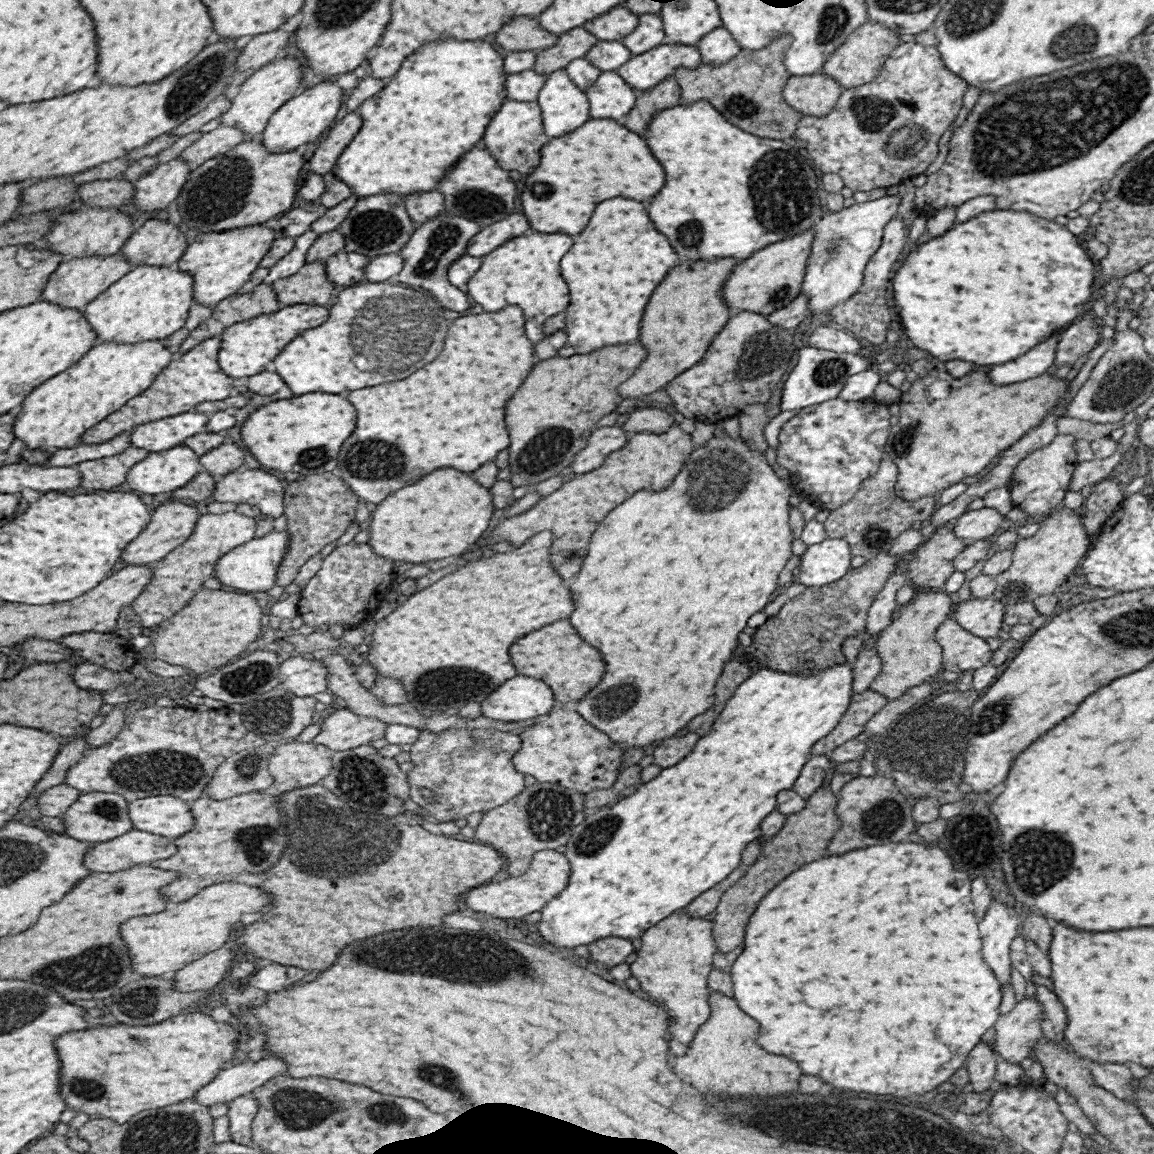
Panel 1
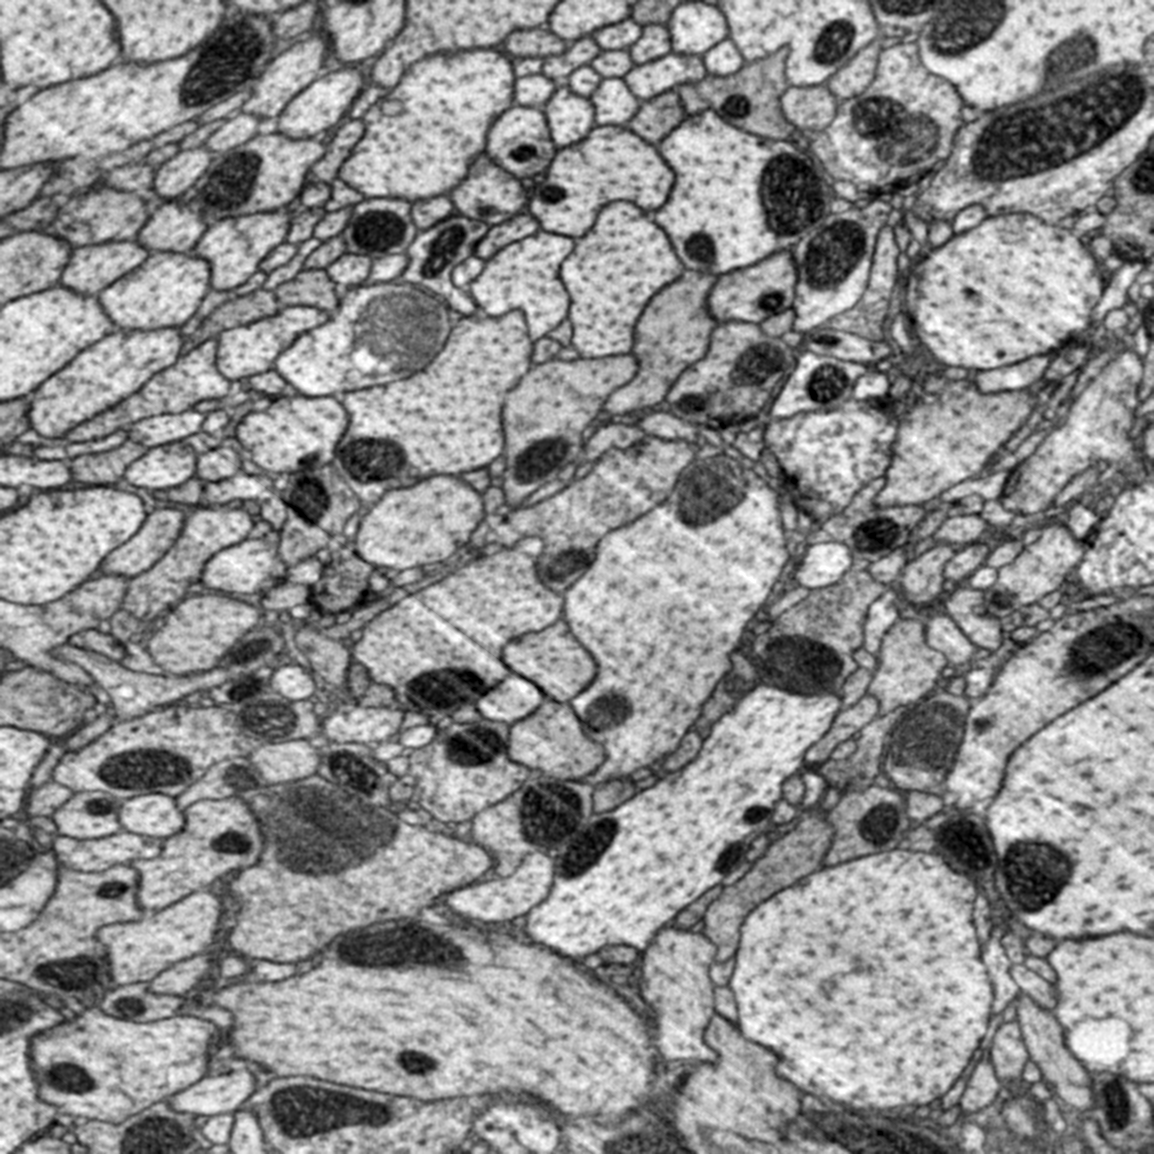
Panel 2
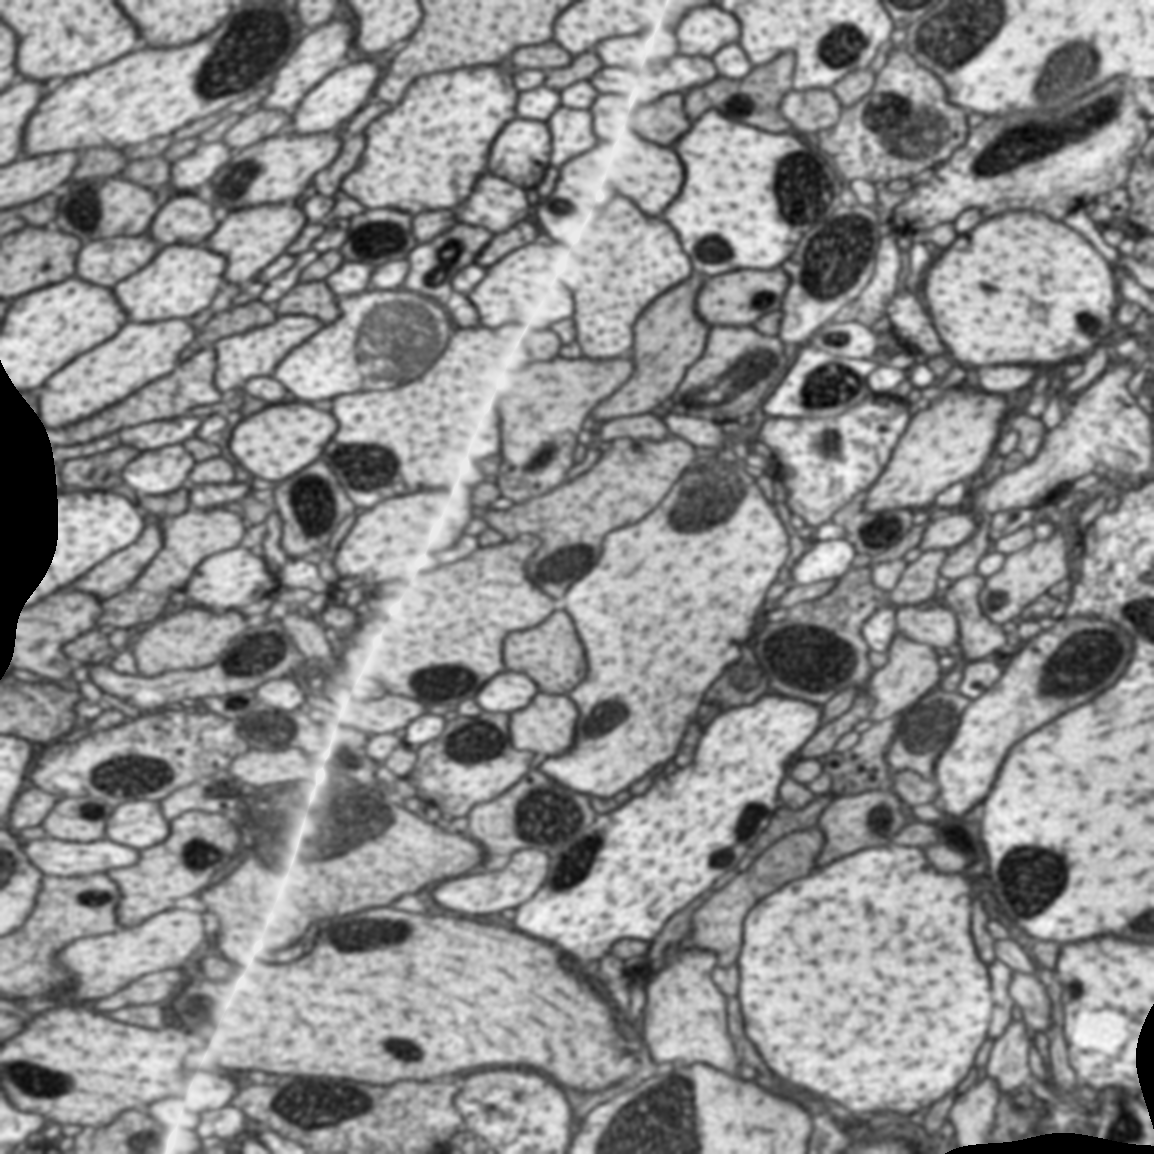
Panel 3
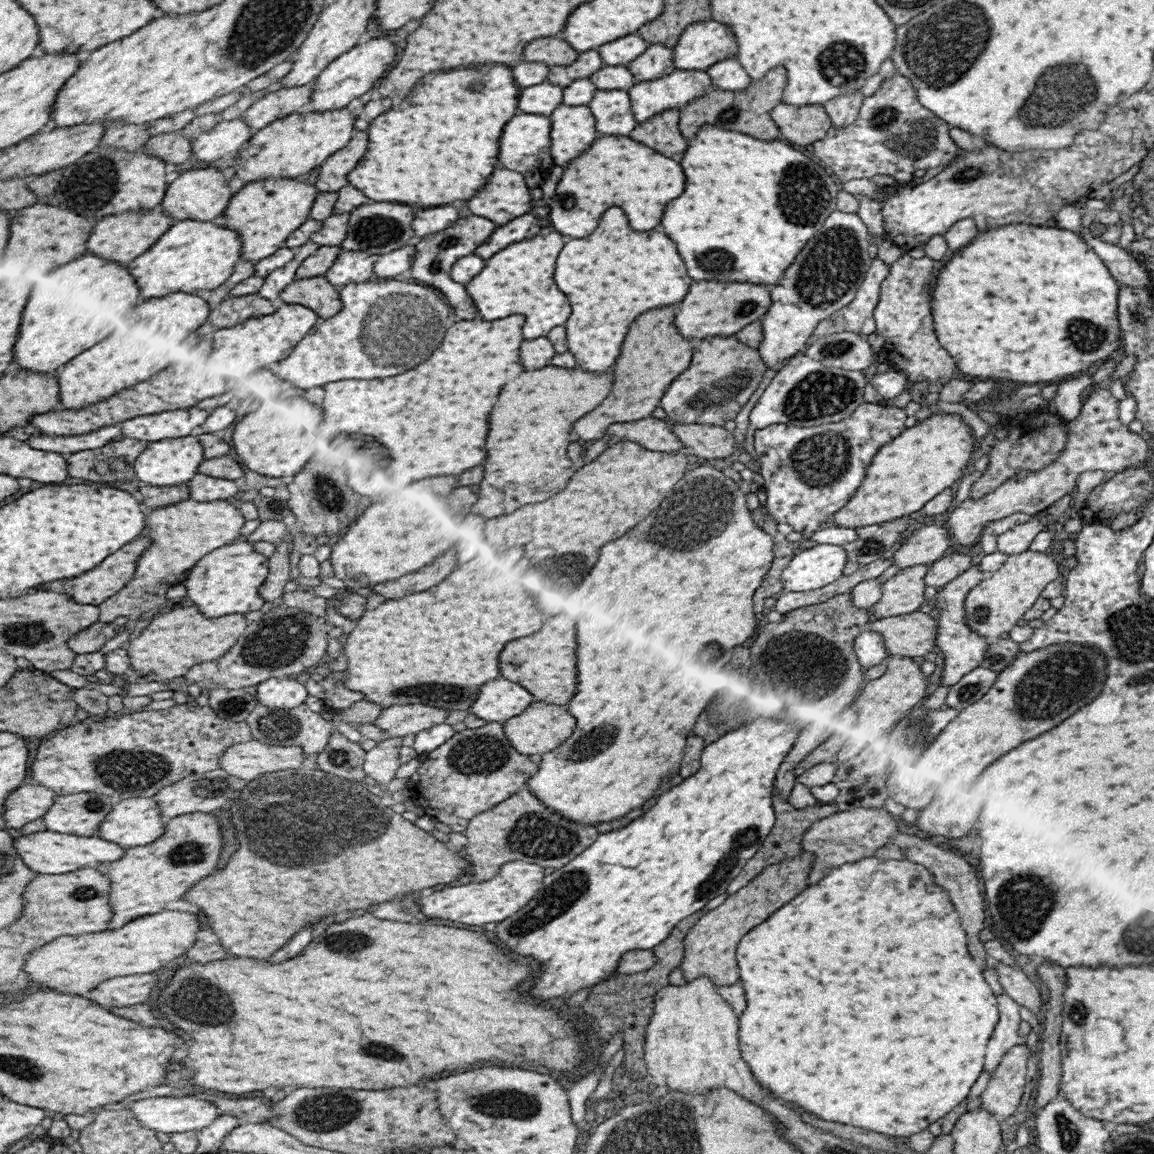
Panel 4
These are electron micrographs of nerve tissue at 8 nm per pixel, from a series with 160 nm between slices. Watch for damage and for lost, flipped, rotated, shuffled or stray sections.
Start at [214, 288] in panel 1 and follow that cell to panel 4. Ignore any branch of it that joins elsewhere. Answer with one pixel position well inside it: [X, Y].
[264, 214]

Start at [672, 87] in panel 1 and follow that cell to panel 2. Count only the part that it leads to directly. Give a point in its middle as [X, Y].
[656, 117]

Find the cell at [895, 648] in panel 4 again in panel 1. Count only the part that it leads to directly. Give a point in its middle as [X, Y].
[969, 652]

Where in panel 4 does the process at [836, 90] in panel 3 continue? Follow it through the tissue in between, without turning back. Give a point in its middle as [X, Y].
[843, 109]

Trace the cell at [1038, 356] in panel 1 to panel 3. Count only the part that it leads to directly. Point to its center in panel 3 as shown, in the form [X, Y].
[1000, 378]

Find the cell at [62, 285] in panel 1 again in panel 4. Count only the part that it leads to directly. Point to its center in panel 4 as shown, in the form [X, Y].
[124, 237]

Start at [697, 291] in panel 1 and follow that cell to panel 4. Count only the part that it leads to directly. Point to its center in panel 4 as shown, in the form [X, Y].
[652, 355]

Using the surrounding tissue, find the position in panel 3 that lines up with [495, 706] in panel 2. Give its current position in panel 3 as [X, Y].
[498, 699]

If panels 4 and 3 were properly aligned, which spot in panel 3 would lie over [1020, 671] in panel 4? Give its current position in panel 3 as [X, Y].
[1028, 667]

